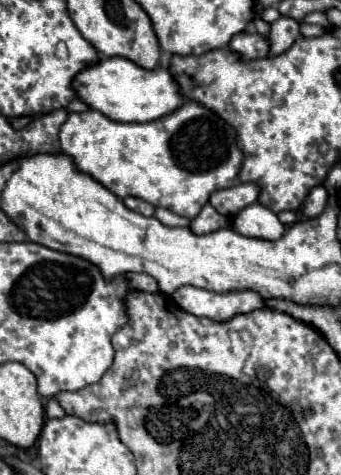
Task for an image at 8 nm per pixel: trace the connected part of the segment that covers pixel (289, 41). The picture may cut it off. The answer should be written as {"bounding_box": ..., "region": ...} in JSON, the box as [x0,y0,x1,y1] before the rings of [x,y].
{"bounding_box":[269,17,299,57],"region":[[[279,17],[273,25],[271,25],[271,33],[269,33],[269,57],[277,57],[281,53],[285,53],[297,39],[299,35],[299,23],[289,19],[289,17]]]}

